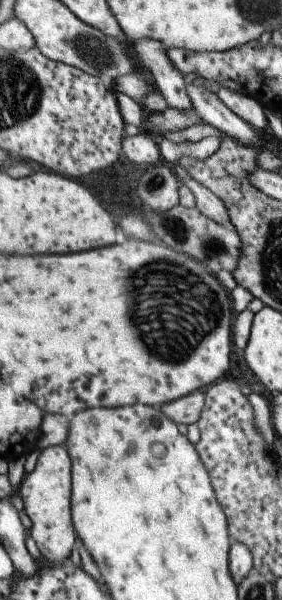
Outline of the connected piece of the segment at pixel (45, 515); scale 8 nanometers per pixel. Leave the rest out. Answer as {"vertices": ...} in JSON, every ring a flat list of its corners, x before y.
{"vertices":[[55,445,38,450,37,463,32,472,25,473,16,492,21,500,27,529,42,555,43,560,60,565,68,561,74,546,75,532,71,523,71,466,62,446]]}

